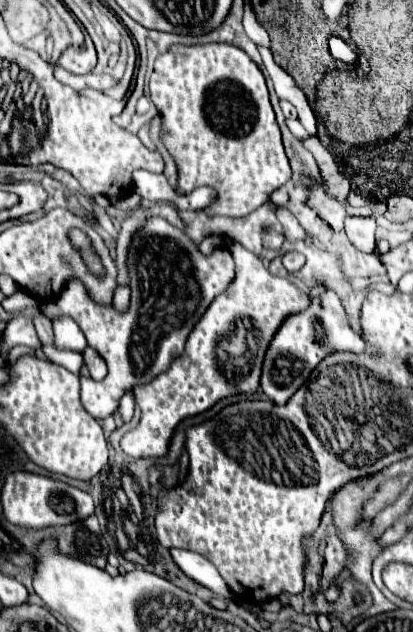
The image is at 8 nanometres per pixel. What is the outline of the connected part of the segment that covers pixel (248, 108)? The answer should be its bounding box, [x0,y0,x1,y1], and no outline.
[150,42,292,217]

